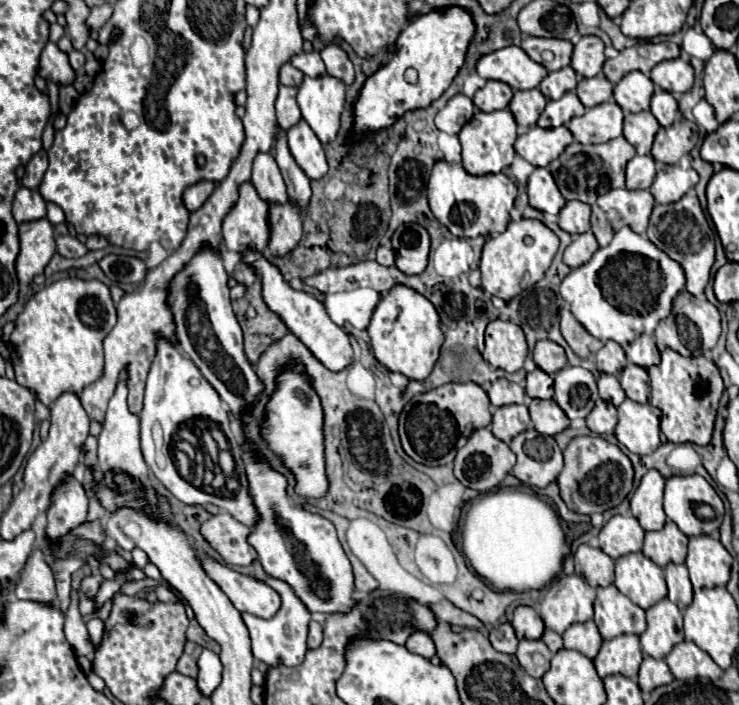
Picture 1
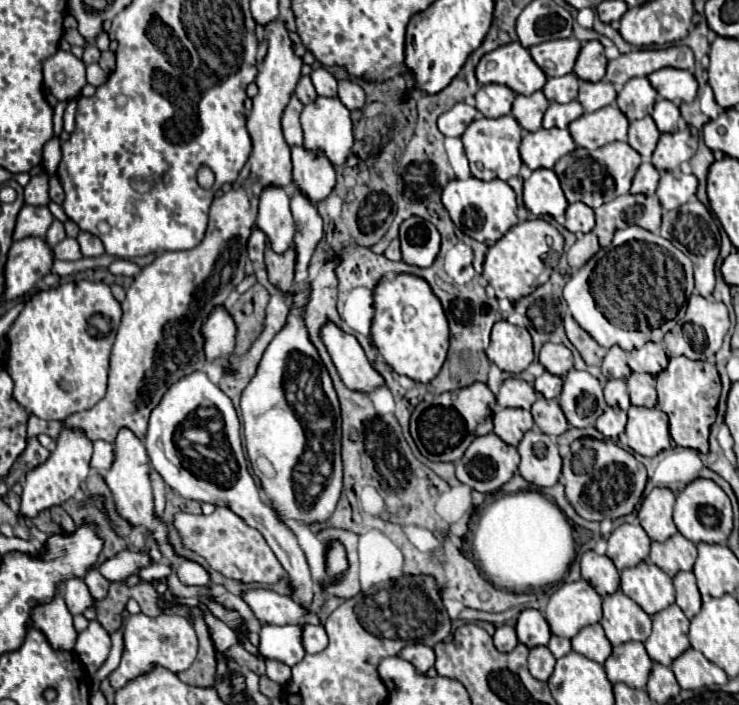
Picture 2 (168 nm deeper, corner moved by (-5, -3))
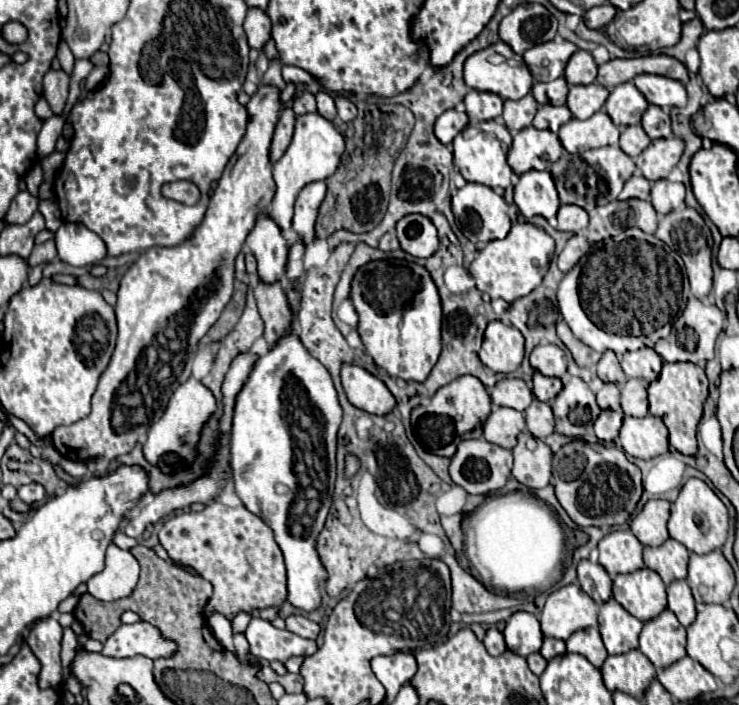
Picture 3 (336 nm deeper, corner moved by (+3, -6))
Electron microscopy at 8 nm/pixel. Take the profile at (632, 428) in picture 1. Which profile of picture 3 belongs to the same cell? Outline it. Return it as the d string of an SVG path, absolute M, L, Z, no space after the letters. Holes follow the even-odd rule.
M646 414L642 418L626 416L620 428L622 450L634 458L654 458L670 450L668 430L658 416Z

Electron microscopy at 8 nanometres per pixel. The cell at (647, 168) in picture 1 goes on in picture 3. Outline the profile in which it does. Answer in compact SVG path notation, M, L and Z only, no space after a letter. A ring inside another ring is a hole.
M636 170L632 174L632 178L624 184L624 190L618 196L620 200L628 200L628 198L640 198L640 200L648 200L650 198L650 182L642 176L640 170Z

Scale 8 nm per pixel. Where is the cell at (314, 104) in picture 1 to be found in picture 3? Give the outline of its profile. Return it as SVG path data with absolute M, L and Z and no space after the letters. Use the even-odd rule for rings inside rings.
M302 114L296 118L296 130L294 138L286 150L286 154L274 164L274 180L276 180L276 196L270 204L270 216L276 220L276 224L286 232L292 224L292 210L294 210L294 198L306 186L314 180L326 180L330 174L336 172L340 158L344 154L344 138L336 130L334 122L326 120L322 114Z

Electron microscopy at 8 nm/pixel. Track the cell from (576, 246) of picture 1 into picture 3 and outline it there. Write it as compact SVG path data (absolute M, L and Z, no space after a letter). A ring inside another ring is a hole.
M574 234L574 236L568 240L568 244L564 246L564 250L560 252L560 256L558 256L558 268L560 268L562 272L568 272L582 256L588 254L588 250L590 250L588 240L586 240L582 234Z

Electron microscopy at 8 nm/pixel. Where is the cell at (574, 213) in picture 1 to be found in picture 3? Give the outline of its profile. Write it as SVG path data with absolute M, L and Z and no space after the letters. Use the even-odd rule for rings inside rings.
M560 206L557 212L558 230L564 232L580 232L588 226L586 210L578 210L578 206Z

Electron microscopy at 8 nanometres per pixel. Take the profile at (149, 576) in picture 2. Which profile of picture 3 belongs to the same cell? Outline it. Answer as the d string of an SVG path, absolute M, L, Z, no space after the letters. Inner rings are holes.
M252 618L244 636L250 644L250 654L268 662L284 662L292 656L310 656L318 650L316 640L302 638L288 630L278 630L262 618Z

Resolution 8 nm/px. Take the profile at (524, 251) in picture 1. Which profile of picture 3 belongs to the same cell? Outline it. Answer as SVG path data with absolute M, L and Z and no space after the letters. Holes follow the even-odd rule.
M529 222L515 223L508 236L502 240L492 240L478 252L478 258L470 266L470 274L477 284L486 284L487 294L494 298L504 298L506 302L514 302L526 294L530 294L548 272L550 258L554 254L554 240L542 228Z

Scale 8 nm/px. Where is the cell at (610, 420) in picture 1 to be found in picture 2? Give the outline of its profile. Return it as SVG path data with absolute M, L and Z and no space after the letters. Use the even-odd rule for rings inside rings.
M608 407L596 421L596 429L606 437L620 437L624 433L626 427L626 411L618 409L618 407Z

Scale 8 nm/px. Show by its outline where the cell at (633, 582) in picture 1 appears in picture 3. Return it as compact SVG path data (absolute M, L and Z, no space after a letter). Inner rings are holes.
M650 568L614 578L614 598L638 620L648 622L666 608L666 586Z

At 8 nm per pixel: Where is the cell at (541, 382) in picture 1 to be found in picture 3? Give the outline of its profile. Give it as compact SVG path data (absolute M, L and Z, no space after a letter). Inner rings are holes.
M534 372L534 396L542 402L552 402L558 392L562 390L562 382L558 378L548 378L548 376L542 376L540 372Z

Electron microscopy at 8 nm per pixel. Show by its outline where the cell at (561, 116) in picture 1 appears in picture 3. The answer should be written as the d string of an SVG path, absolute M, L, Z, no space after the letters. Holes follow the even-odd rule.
M544 104L538 108L538 114L532 121L532 126L538 130L548 129L552 132L558 132L558 128L572 118L572 112L568 106L550 106Z

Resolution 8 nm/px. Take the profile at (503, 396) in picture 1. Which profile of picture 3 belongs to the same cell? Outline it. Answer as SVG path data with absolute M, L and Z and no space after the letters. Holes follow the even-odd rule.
M502 378L500 382L496 382L490 396L496 406L508 406L518 412L524 412L534 400L534 394L520 378Z

